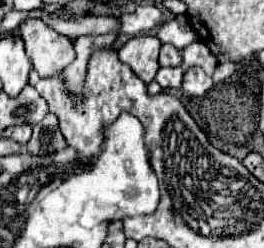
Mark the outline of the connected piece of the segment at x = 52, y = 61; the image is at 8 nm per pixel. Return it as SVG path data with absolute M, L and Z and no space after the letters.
M42 20L22 22L20 32L26 54L40 78L62 74L62 70L74 62L74 42L68 36L54 32Z

